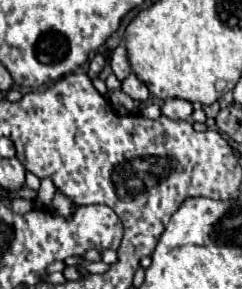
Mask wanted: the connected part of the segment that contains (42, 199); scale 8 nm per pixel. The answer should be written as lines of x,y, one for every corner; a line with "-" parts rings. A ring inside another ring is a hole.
48,178
42,180
42,186
40,186
40,190
34,198
34,208
50,208
50,202
52,202
54,194
56,194
56,188
54,188
52,180
48,180

